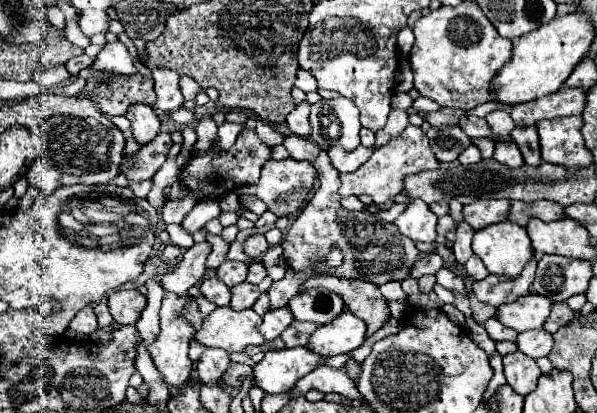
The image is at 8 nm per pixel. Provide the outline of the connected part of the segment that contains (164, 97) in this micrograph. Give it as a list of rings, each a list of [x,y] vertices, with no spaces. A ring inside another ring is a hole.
[[[154,69],[152,77],[154,77],[154,91],[158,95],[156,109],[160,109],[160,111],[180,109],[180,105],[184,101],[182,93],[178,89],[180,75],[176,71],[168,71],[168,69]]]

